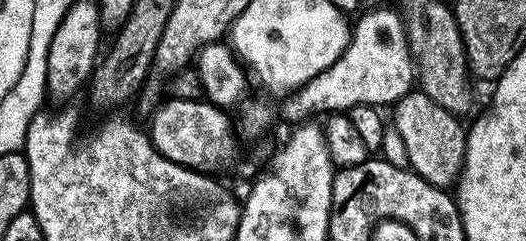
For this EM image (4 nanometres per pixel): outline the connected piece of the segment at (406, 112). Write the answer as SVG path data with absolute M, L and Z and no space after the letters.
M412 91L403 96L395 102L393 112L393 128L397 135L401 135L401 143L405 143L408 166L430 185L450 190L459 180L465 159L467 129L459 122L462 120L456 114L445 111L441 103L433 103L433 99L421 91Z

